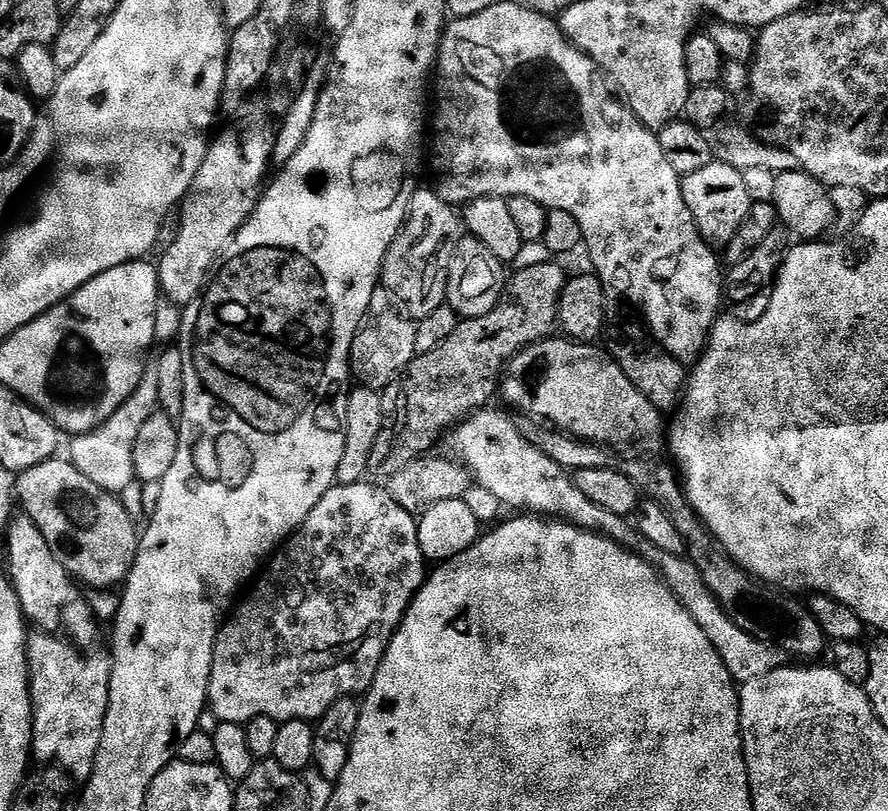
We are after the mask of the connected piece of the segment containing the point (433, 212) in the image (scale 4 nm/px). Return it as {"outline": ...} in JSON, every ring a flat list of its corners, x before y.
{"outline":[[417,187,412,195,412,205,408,208,408,219,400,228,400,233,394,238,390,250,384,259,384,271,382,273,383,287,394,290,398,298,410,310,410,314,417,320,426,318,426,314,438,310,446,302,448,295,448,271,452,255,456,249,456,243,459,242,462,235,462,216,453,205,448,204,431,187]]}

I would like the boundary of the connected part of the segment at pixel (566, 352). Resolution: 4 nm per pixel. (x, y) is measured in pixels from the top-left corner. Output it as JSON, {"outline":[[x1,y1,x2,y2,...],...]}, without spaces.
{"outline":[[549,338,539,340,524,348,511,360,502,373,502,396,509,404,509,409,517,408,520,412,529,412,537,416,537,421,547,422,551,427,567,432,578,440,589,440,591,444,603,444,617,450,628,450,631,444,648,444,665,435,666,420,663,420,661,409,656,408,630,382,630,378,618,366,618,362,612,359,607,351,604,352,600,346,593,346,588,342,569,340,567,338]]}

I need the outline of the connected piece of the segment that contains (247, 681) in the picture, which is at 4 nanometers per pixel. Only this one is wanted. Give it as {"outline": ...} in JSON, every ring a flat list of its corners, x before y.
{"outline":[[335,483,330,490,326,490,326,494,322,494,318,506,314,506,314,510,310,510,308,517,280,545,275,555,267,561,263,571,255,577,251,587,243,593,243,596,245,595,244,601,242,601,242,596,239,603,231,609,227,619,221,623,220,633,216,635,216,645,214,646,214,662,210,674,207,703,207,707,218,717,221,724,246,725,259,716,270,716,281,722,285,720,315,722,322,719,326,710,330,710,330,706,334,702,338,702,338,698,343,696,359,697,371,688,378,666,392,641,392,635,400,629,400,623,404,620,409,606,412,605,412,600,424,584,426,559,422,546,419,545,417,517,400,506,389,494,387,487,380,485,379,488,376,484,368,483]]}

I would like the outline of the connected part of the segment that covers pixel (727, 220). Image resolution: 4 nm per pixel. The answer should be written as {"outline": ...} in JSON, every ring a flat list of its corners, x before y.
{"outline":[[714,162,710,166,702,166,702,170,694,170,694,174,683,177,682,198,686,198,686,206,690,206,690,214,702,234,702,238,713,246,727,246,730,238,738,234,738,226,750,214,753,200,746,190,744,173,734,166]]}

